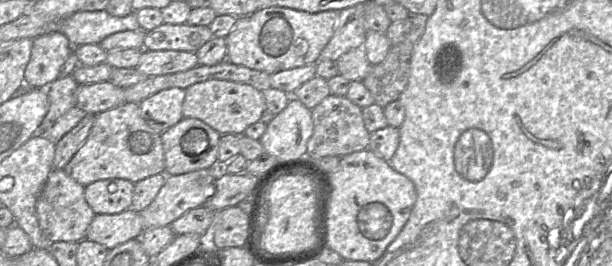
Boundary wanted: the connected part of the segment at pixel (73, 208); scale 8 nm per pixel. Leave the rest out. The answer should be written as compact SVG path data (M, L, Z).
M52 169L37 199L36 214L43 235L50 242L79 242L86 232L95 213L84 196L85 186L70 177L64 169Z

